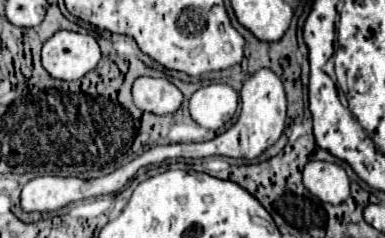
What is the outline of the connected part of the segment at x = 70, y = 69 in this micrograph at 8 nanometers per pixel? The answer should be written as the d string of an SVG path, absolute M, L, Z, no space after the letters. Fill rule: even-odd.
M57 31L43 45L41 61L51 77L63 81L81 79L85 73L97 67L101 59L101 47L89 33Z

